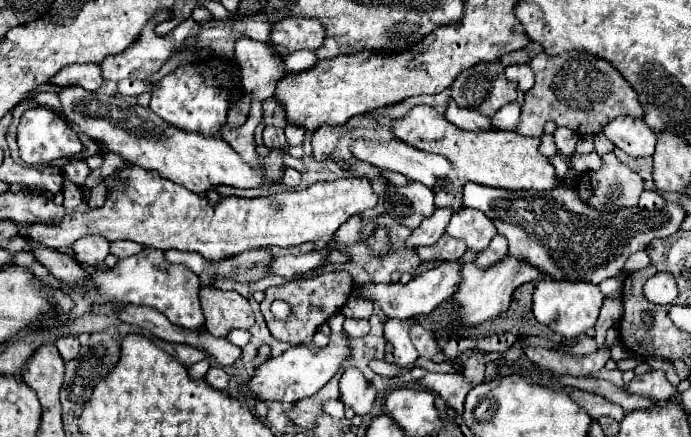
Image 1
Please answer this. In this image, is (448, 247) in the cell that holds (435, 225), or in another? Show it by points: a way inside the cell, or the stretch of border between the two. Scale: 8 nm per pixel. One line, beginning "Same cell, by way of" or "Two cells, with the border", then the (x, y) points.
Two cells, with the border (414, 250), (416, 248), (419, 248), (420, 246), (434, 245), (445, 234)

